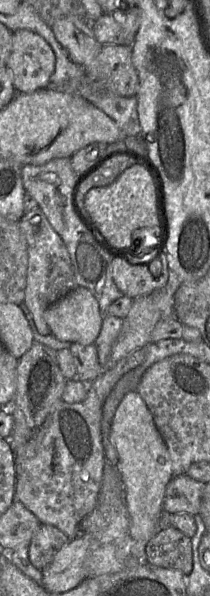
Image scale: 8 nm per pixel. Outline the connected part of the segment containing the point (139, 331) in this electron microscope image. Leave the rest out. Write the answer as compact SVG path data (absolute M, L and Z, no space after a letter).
M172 283L151 294L133 299L132 307L123 319L119 337L112 346L110 359L103 372L113 368L121 359L151 343L151 334L162 318L174 316L175 285Z

